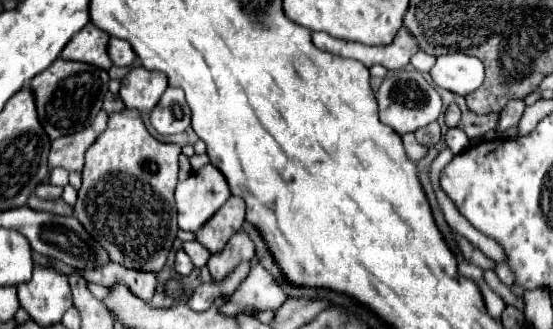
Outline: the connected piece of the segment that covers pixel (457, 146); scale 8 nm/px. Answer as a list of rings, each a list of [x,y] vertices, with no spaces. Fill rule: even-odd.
[[[452,127],[446,133],[446,145],[452,149],[454,155],[458,155],[458,153],[462,153],[462,151],[466,151],[470,147],[470,141],[468,141],[468,137],[466,137],[466,133],[462,129]]]

